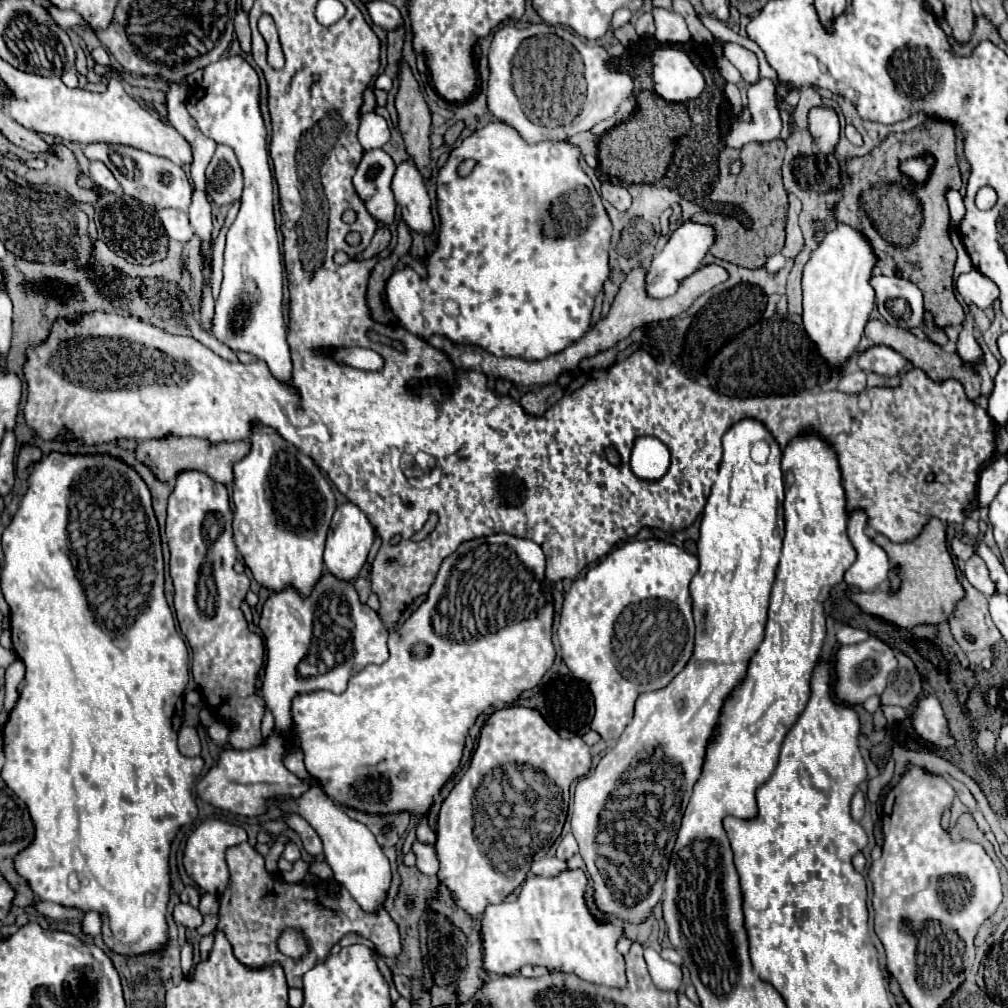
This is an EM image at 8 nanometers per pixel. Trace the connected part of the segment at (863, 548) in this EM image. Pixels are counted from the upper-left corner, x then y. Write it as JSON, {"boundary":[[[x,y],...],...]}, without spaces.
{"boundary":[[[853,512],[849,518],[849,540],[857,552],[855,564],[845,572],[845,582],[857,590],[877,590],[891,572],[891,564],[883,548],[879,548],[867,534],[865,534],[867,518],[863,512]]]}

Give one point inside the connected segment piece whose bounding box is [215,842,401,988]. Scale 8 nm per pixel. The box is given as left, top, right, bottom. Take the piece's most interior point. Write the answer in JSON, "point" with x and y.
{"point":[253,908]}

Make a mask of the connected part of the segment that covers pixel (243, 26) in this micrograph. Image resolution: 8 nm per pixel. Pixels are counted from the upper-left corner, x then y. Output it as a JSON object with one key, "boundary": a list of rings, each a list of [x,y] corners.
{"boundary":[[[237,10],[235,14],[235,34],[237,40],[241,42],[241,48],[245,52],[251,52],[251,30],[249,30],[249,16],[245,10]]]}

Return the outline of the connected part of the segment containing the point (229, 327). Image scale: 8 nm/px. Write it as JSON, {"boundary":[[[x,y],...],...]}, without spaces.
{"boundary":[[[223,56],[203,70],[203,80],[193,88],[187,110],[207,138],[233,148],[245,180],[239,214],[227,232],[225,276],[221,294],[215,302],[215,338],[231,350],[255,354],[259,360],[267,362],[271,374],[279,382],[287,384],[293,364],[283,320],[283,260],[273,220],[273,178],[259,94],[261,82],[255,68],[243,56]]]}

